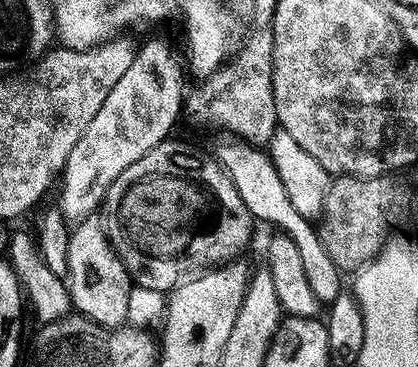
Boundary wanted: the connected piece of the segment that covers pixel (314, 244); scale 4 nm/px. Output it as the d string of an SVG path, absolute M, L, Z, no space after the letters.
M230 142L234 144L222 144L216 153L216 159L236 186L236 194L240 194L240 202L249 210L251 217L256 221L267 220L275 224L277 231L283 236L292 238L296 244L296 250L300 250L300 263L304 266L304 278L308 278L308 286L312 288L312 294L323 305L328 306L344 290L343 273L338 271L336 262L328 254L318 237L315 225L297 212L285 193L284 185L270 161L269 155L261 147L245 142Z

